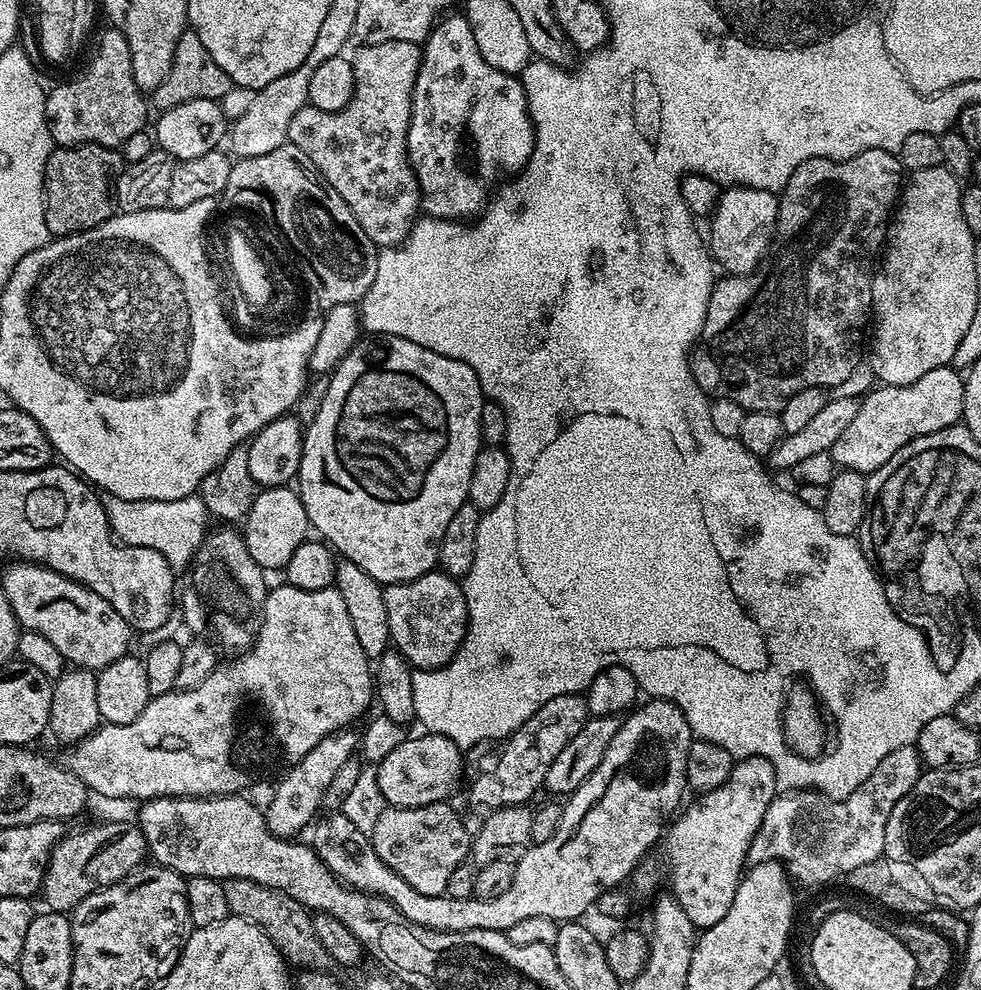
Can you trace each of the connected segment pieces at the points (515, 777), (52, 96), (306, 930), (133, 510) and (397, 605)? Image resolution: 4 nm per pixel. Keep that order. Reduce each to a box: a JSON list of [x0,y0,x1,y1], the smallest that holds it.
[[468,694,590,810],[44,26,150,149],[223,879,335,972],[103,494,210,574],[384,570,468,670]]

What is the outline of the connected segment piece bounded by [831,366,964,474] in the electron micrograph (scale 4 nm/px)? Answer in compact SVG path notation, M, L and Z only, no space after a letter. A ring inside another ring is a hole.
M945 366L938 370L930 370L930 374L922 374L918 382L889 388L887 386L876 386L876 389L860 400L860 409L858 414L854 414L854 422L842 430L842 436L838 442L834 442L832 447L832 457L836 463L837 469L850 472L870 473L878 470L904 444L908 444L914 438L922 434L930 434L934 430L942 430L950 427L951 424L961 423L964 414L964 376L957 369L951 366Z

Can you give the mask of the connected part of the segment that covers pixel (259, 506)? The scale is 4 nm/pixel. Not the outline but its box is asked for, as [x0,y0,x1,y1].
[243,486,310,570]

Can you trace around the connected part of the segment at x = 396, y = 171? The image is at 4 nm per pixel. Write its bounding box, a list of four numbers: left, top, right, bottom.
[288,42,422,249]

